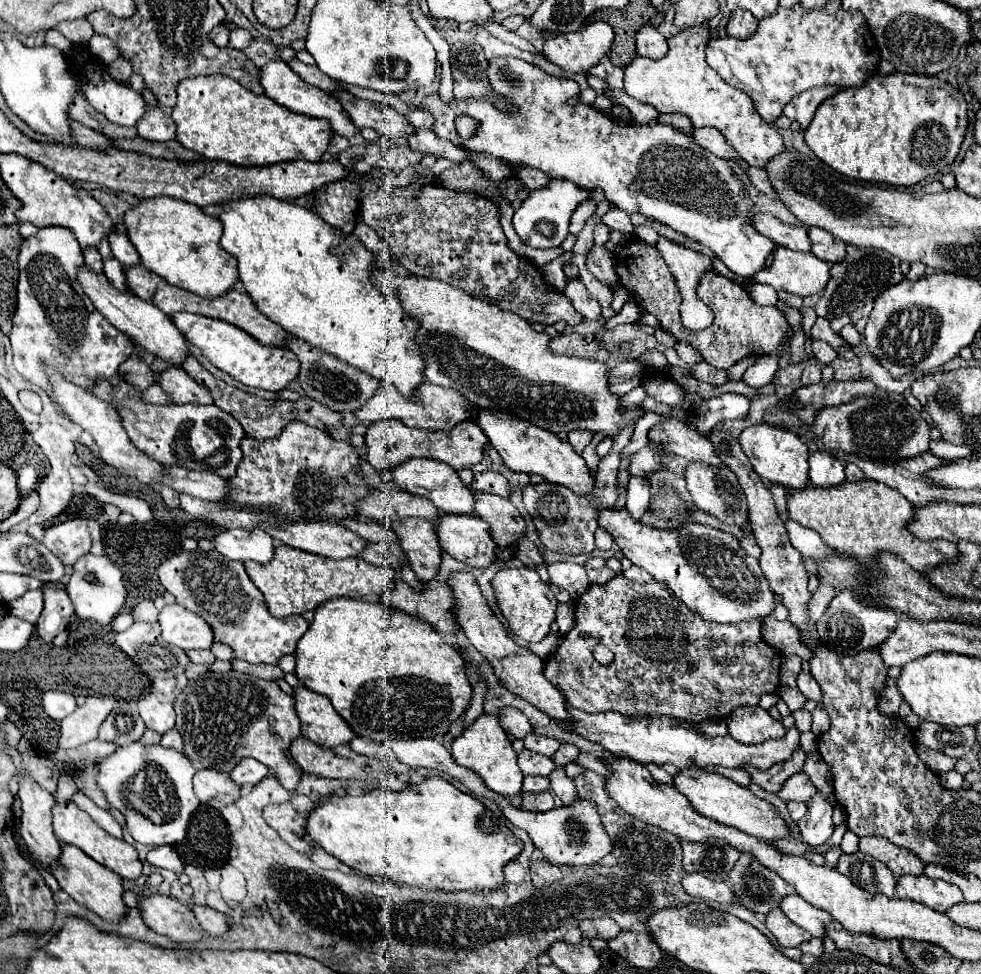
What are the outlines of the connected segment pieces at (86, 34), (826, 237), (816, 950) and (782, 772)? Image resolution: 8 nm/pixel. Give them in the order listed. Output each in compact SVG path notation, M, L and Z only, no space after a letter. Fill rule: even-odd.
M86 19L62 21L54 28L74 44L88 43L94 30Z
M810 227L808 235L812 241L812 253L818 259L824 259L828 263L838 263L844 259L846 245L840 239L836 239L834 235L830 235L828 231L824 231L820 227Z
M810 939L810 941L806 941L806 943L802 943L800 945L800 949L802 949L802 953L812 953L812 955L822 955L824 953L824 943L822 943L822 939Z
M798 749L794 753L792 759L784 761L784 763L778 763L774 767L770 767L768 771L756 771L756 767L742 767L746 773L750 773L752 781L756 785L760 785L764 791L768 793L778 793L780 787L786 783L788 777L792 777L794 773L800 773L802 767L804 767L804 761L806 761L806 755L802 749Z

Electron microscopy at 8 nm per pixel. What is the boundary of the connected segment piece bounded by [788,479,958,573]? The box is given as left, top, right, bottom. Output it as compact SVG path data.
M844 481L836 487L804 487L792 489L788 495L788 517L808 529L820 533L822 541L836 549L838 553L856 557L864 565L872 565L876 561L876 553L890 551L902 557L912 569L920 573L928 573L928 569L944 563L956 561L956 545L948 541L932 541L922 543L908 529L906 523L912 519L914 509L906 497L898 491L886 487L880 481Z

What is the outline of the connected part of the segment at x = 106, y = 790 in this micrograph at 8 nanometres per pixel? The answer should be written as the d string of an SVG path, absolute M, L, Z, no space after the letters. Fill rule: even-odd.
M132 743L98 761L96 767L98 787L102 789L108 805L124 815L126 827L138 843L158 847L174 845L184 839L190 817L200 805L192 791L192 777L196 773L192 761L162 745Z

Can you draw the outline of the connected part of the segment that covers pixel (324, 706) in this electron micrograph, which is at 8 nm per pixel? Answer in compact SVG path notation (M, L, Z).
M296 687L294 699L306 739L324 747L338 747L352 741L352 729L336 713L326 695L314 693L306 687Z

